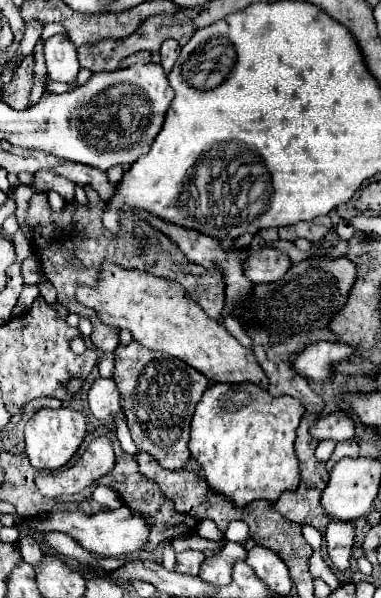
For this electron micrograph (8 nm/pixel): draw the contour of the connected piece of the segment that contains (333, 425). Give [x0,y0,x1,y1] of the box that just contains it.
[310,411,354,441]

